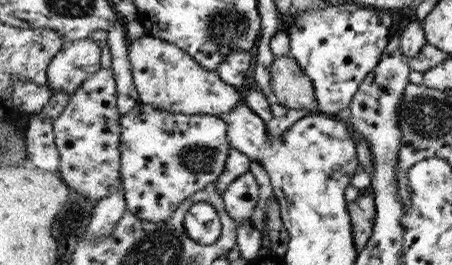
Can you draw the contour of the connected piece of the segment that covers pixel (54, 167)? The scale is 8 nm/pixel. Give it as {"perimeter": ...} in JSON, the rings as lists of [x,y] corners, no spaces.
{"perimeter":[[[44,115],[31,120],[25,132],[29,149],[29,161],[33,167],[60,172],[61,153],[55,132],[55,121]]]}

